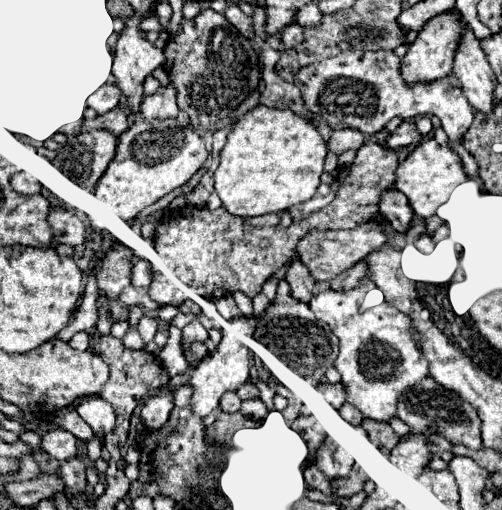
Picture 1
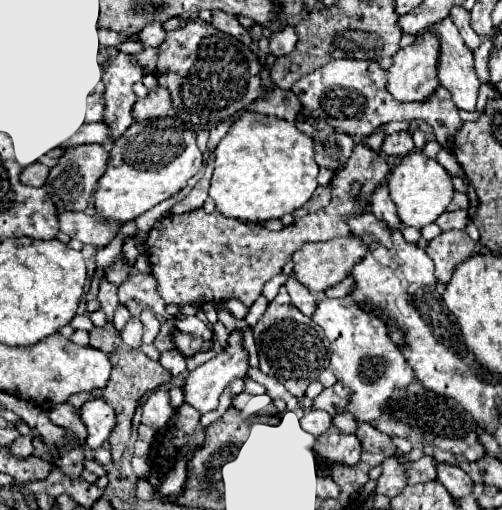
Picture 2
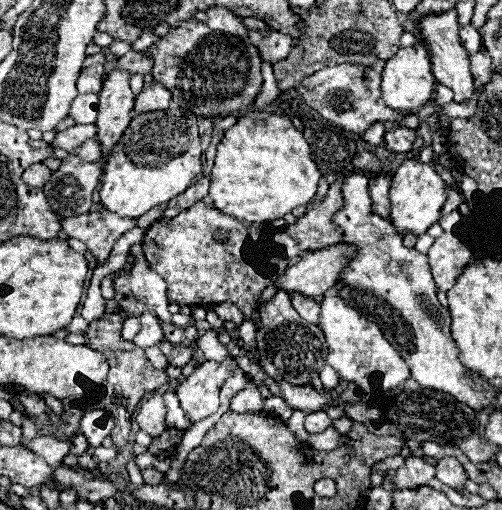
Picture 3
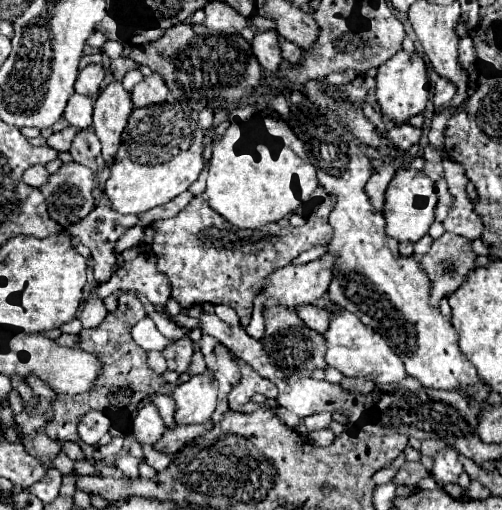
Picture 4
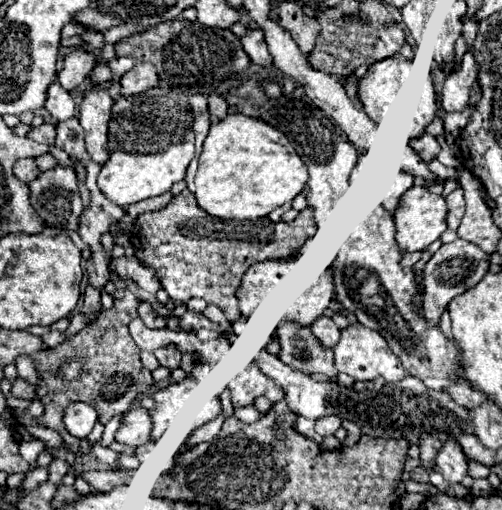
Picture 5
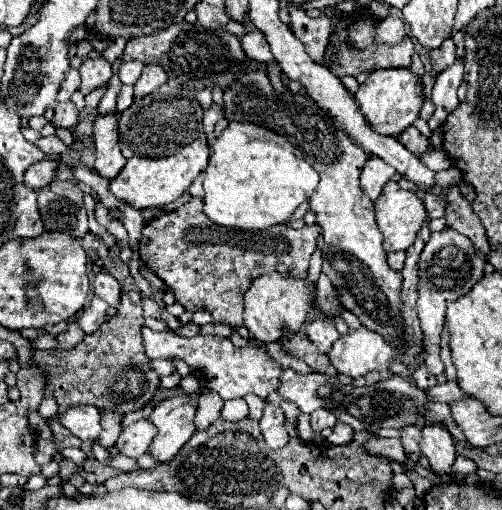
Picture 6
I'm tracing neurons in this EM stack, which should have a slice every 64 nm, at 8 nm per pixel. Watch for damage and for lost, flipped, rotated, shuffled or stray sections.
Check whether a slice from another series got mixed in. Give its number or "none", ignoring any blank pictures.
none

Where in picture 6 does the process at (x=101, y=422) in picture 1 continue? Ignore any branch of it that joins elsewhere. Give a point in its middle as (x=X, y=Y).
(x=85, y=422)

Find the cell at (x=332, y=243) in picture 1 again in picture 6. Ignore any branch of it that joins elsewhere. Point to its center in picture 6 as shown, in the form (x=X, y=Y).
(x=274, y=301)

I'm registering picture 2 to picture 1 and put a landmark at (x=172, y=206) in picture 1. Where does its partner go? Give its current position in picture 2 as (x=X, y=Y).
(x=168, y=211)

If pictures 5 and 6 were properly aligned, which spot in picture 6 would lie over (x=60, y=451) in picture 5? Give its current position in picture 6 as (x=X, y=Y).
(x=71, y=458)

